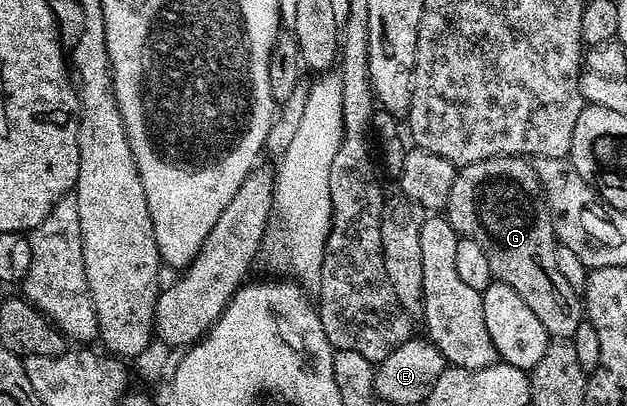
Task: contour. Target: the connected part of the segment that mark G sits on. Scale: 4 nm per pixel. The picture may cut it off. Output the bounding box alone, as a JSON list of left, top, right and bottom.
[446,154,582,340]

